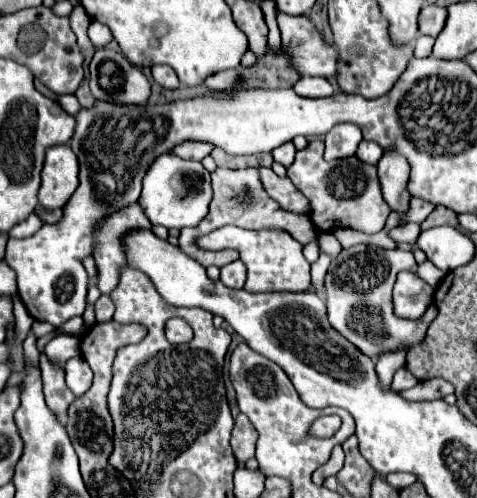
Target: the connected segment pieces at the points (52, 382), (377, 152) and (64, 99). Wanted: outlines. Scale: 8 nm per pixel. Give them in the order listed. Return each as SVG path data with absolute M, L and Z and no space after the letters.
M41 356L41 374L43 374L43 392L49 410L57 416L61 424L67 420L67 408L75 400L65 384L65 372L49 362L47 356Z
M361 140L359 148L357 148L357 158L367 162L367 164L377 164L377 160L383 156L383 150L381 146L377 146L375 142L369 142L369 140Z
M74 94L58 95L58 104L72 116L76 116L81 109L78 99Z

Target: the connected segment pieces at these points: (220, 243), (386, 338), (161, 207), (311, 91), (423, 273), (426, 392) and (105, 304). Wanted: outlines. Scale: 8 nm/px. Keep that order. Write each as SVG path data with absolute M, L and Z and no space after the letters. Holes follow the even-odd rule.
M223 226L199 240L205 250L237 250L247 266L245 290L249 292L307 292L311 286L309 262L303 256L303 244L293 240L289 232L281 230L245 230L237 226Z
M357 244L341 250L341 254L331 260L325 278L327 314L333 328L341 332L349 342L353 342L363 354L373 358L385 350L395 350L401 344L419 344L425 338L429 322L437 316L437 308L431 304L431 308L419 320L401 320L393 314L391 304L391 290L397 272L411 270L413 266L413 252L403 252L397 248L385 250L379 246Z
M161 154L149 166L143 178L143 192L139 196L139 204L153 226L165 226L167 230L171 228L181 230L187 226L197 226L207 216L211 198L213 198L211 178L201 162L183 160L175 154ZM185 178L189 178L189 182Z
M309 76L299 78L293 84L293 90L305 98L325 98L325 96L331 96L335 92L327 78L309 78Z
M429 260L418 265L417 275L434 288L436 288L439 282L445 277L445 273Z
M431 378L419 382L411 390L403 390L401 396L407 400L439 400L454 393L454 386L442 378Z
M103 294L95 302L95 316L97 316L97 322L107 322L113 318L113 300L109 294Z

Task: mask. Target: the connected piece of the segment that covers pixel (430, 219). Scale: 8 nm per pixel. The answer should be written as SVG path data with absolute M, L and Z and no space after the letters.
M435 206L435 210L421 224L421 230L429 230L435 226L447 226L447 224L457 224L457 212L453 212L451 208L445 208L445 206Z

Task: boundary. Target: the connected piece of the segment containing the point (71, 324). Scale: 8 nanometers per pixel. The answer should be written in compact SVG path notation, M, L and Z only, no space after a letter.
M71 318L71 320L67 320L65 324L61 324L61 334L69 334L69 336L77 336L79 332L81 332L81 328L83 328L83 320L81 318Z

